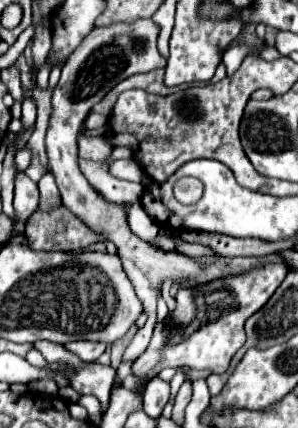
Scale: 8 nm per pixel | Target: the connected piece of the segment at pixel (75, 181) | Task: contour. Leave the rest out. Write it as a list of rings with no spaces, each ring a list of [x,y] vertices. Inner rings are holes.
[[[139,19],[131,25],[125,23],[115,23],[109,27],[95,27],[83,41],[81,45],[67,57],[63,69],[61,69],[61,79],[53,91],[51,103],[51,119],[45,135],[45,149],[47,149],[47,159],[49,159],[49,171],[55,175],[57,187],[63,197],[63,205],[79,215],[89,227],[95,231],[107,233],[109,241],[113,241],[119,247],[119,257],[123,261],[123,269],[137,293],[137,297],[143,303],[143,309],[147,313],[147,323],[141,331],[137,331],[135,339],[127,347],[123,361],[139,357],[153,335],[153,323],[157,315],[157,301],[161,297],[161,289],[165,281],[185,285],[187,279],[193,279],[201,273],[201,263],[177,249],[167,251],[157,245],[151,245],[143,239],[139,239],[131,229],[125,218],[125,212],[115,203],[109,203],[97,193],[89,181],[83,177],[79,163],[77,163],[77,135],[91,113],[91,107],[97,105],[109,89],[113,89],[117,83],[123,79],[135,75],[135,73],[147,73],[157,67],[165,67],[165,59],[157,51],[157,35],[159,27],[151,19]]]

